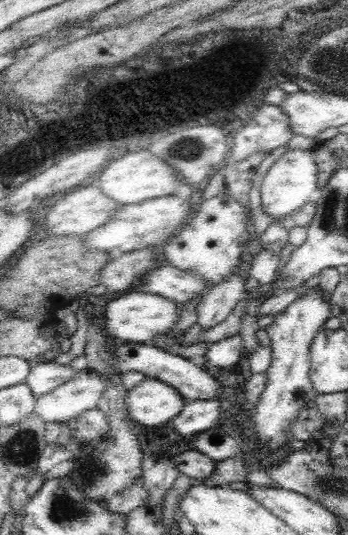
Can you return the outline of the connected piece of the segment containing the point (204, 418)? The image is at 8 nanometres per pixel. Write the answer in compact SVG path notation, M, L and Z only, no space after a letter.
M217 395L213 399L195 399L192 403L185 403L172 419L175 429L183 436L192 437L207 429L219 427L220 402L220 395Z

